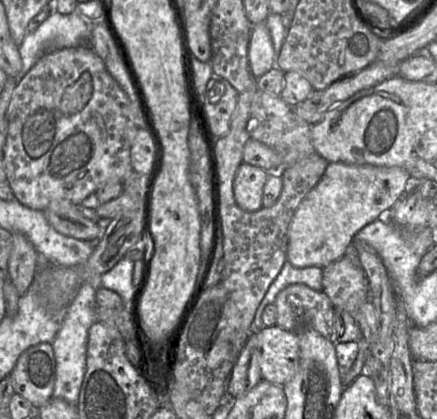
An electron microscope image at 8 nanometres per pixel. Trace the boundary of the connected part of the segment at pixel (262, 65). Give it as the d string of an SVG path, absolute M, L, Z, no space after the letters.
M265 22L253 25L248 50L250 71L255 79L275 66L275 51Z

